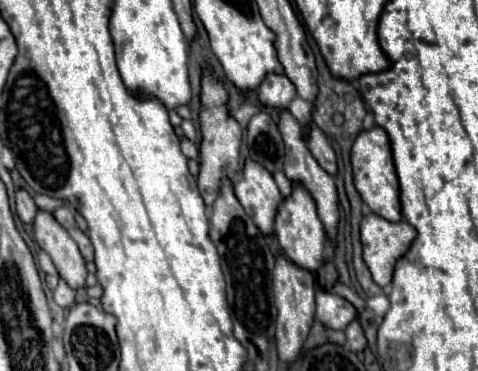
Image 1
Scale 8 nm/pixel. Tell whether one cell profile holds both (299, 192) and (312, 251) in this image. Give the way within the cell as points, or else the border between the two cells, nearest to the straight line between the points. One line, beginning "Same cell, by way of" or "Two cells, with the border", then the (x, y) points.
Same cell, by way of (303, 215), (316, 232)

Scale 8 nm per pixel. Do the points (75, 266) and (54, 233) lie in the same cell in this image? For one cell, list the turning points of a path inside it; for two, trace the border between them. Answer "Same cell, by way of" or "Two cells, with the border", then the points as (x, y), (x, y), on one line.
Same cell, by way of (71, 250)

